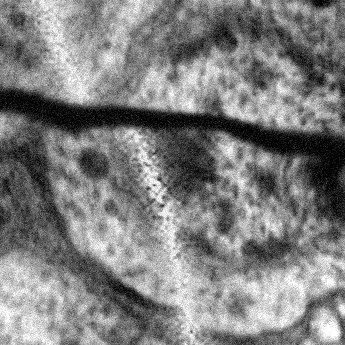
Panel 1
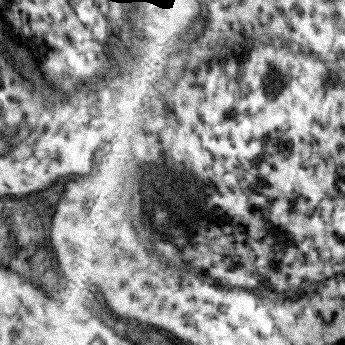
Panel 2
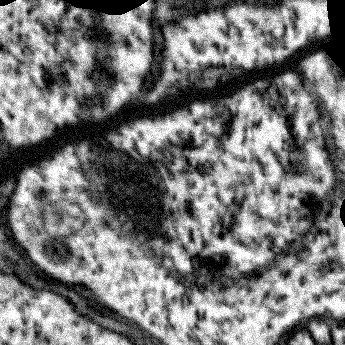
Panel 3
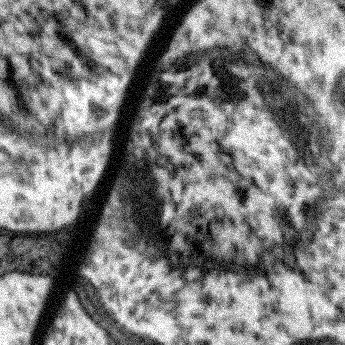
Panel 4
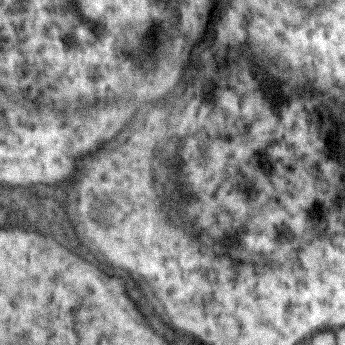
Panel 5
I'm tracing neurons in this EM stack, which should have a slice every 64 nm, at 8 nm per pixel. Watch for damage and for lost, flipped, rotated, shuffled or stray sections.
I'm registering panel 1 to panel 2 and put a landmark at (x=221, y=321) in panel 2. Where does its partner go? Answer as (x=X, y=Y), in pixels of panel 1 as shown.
(x=214, y=293)

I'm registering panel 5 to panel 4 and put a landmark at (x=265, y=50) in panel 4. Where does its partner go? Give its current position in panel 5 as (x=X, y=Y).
(x=309, y=49)

